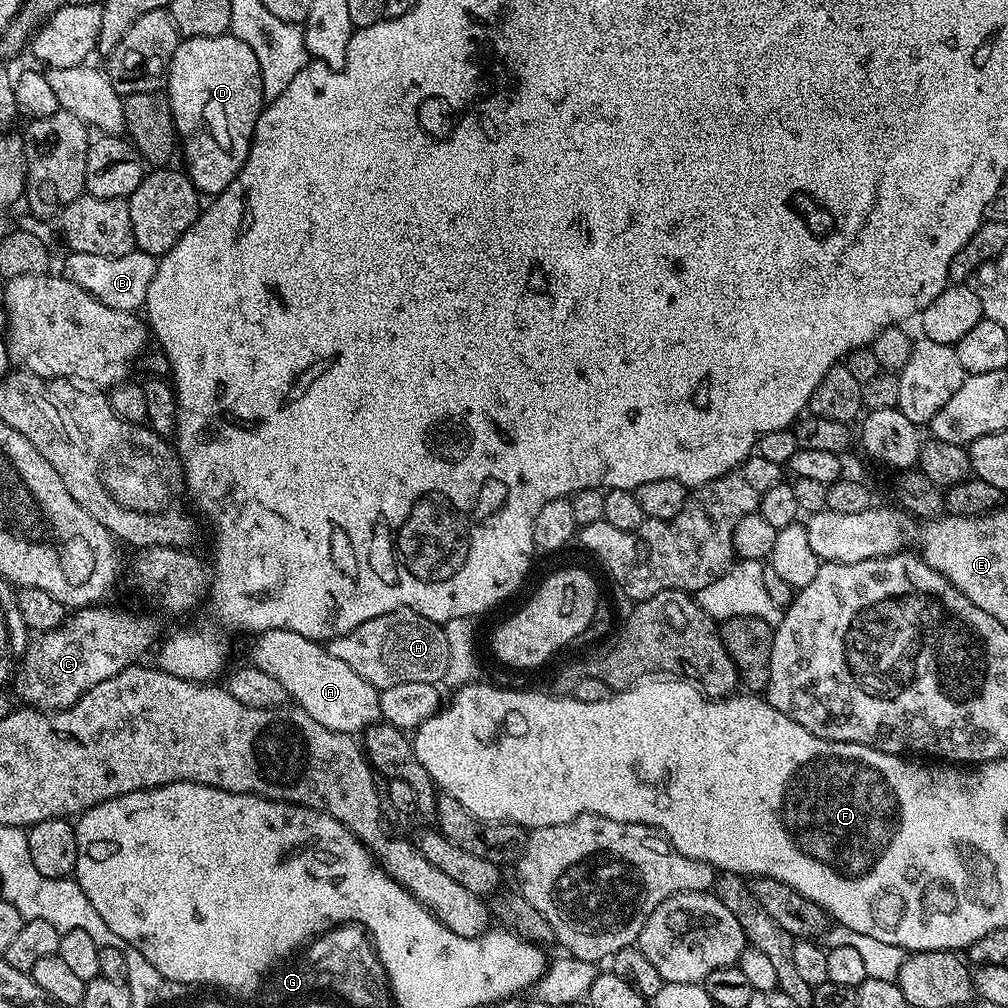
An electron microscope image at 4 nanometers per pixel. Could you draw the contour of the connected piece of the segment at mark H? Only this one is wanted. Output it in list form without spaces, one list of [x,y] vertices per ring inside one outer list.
[[[399,608],[362,622],[345,636],[338,636],[327,645],[334,658],[342,658],[366,682],[378,689],[398,686],[402,682],[426,682],[439,685],[446,674],[446,634],[443,627],[409,608]]]

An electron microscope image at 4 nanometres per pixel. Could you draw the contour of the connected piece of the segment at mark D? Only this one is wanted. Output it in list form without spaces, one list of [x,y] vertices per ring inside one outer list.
[[[231,34],[190,36],[181,39],[170,58],[166,88],[167,84],[168,105],[182,156],[184,152],[183,167],[197,192],[215,198],[242,170],[254,126],[266,103],[260,90],[258,58],[246,42]]]

